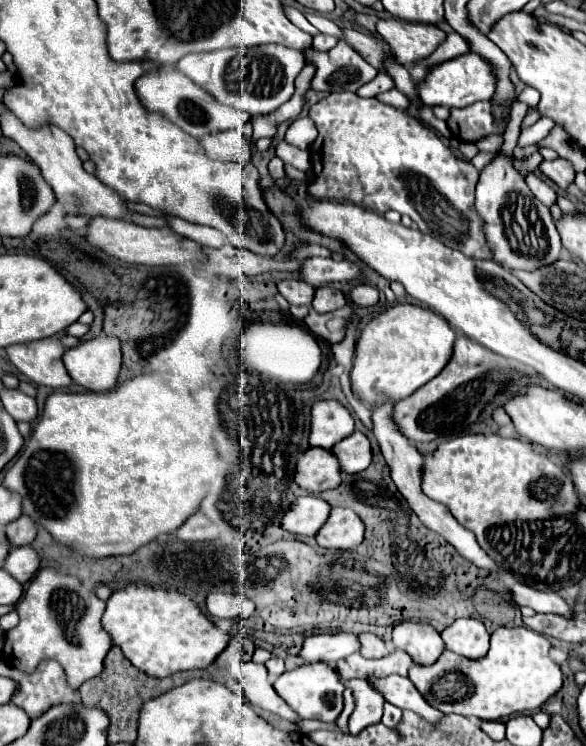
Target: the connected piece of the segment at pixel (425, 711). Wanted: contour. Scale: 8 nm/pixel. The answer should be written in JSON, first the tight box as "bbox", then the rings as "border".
{"bbox":[369,675,445,725],"border":[[[389,675],[387,679],[369,679],[385,697],[385,701],[397,705],[399,709],[411,709],[417,715],[421,715],[423,719],[427,719],[431,725],[439,725],[441,719],[445,717],[445,713],[441,713],[439,709],[431,707],[423,695],[417,691],[417,687],[401,675]]]}

